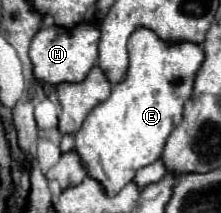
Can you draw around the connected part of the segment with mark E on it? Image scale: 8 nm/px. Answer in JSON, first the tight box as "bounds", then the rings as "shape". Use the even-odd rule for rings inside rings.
{"bounds":[76,29,204,195],"shape":[[[138,29],[128,39],[128,55],[130,65],[126,79],[114,85],[110,97],[96,105],[80,131],[76,133],[76,151],[82,155],[82,163],[86,163],[86,175],[98,179],[102,187],[106,187],[106,195],[116,195],[126,183],[130,183],[138,169],[152,165],[162,155],[162,145],[166,143],[170,131],[182,121],[182,109],[186,99],[192,93],[194,75],[204,59],[200,45],[194,43],[164,43],[150,29]]]}

